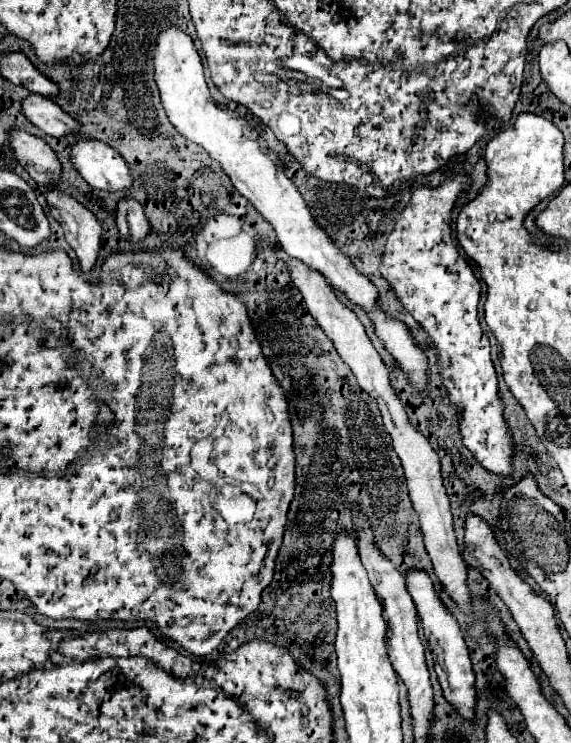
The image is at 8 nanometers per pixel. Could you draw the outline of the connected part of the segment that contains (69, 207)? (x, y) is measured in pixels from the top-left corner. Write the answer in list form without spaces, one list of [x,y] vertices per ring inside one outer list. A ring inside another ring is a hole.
[[[53,189],[47,195],[47,201],[51,205],[51,215],[55,221],[61,223],[65,231],[65,239],[71,245],[71,249],[77,253],[77,259],[81,263],[81,271],[89,273],[99,257],[101,249],[101,225],[95,219],[95,215],[85,209],[81,203],[77,203],[73,197],[59,193]]]

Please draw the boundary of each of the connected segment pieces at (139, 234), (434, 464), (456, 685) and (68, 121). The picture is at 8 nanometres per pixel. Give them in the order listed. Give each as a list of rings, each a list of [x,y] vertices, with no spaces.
[[[127,195],[125,199],[119,201],[115,221],[117,221],[117,229],[119,229],[121,237],[127,241],[139,243],[151,233],[149,219],[145,217],[141,205],[131,195]]]
[[[279,251],[279,257],[289,265],[289,273],[293,283],[297,285],[297,289],[303,293],[303,299],[307,303],[309,313],[313,315],[313,319],[319,323],[319,327],[325,331],[325,335],[333,341],[339,357],[349,365],[349,369],[353,371],[359,387],[371,395],[381,411],[383,423],[387,433],[391,435],[391,443],[395,453],[401,459],[401,465],[405,469],[405,479],[407,479],[407,487],[409,487],[409,497],[413,501],[413,507],[419,515],[421,521],[421,531],[425,535],[425,547],[429,551],[429,557],[433,561],[433,569],[437,579],[443,583],[445,591],[459,603],[459,607],[467,613],[469,611],[469,589],[465,585],[465,561],[459,553],[457,541],[455,541],[455,531],[453,531],[453,521],[451,521],[451,509],[449,509],[449,499],[441,481],[441,473],[439,473],[439,457],[433,451],[433,447],[429,445],[429,441],[413,427],[413,423],[409,421],[405,407],[401,405],[401,399],[397,397],[395,389],[389,383],[389,375],[387,375],[387,367],[381,361],[377,349],[371,345],[361,321],[357,319],[357,315],[343,305],[337,295],[333,293],[333,289],[325,283],[325,279],[321,277],[321,273],[311,271],[305,263],[301,263],[299,259],[289,257],[287,253]]]
[[[423,569],[417,571],[407,571],[405,573],[405,581],[407,581],[407,591],[411,593],[413,601],[415,601],[415,609],[421,621],[421,627],[425,631],[433,661],[435,661],[435,671],[439,677],[439,683],[443,687],[443,695],[445,699],[467,719],[473,719],[473,707],[475,707],[475,675],[471,669],[471,659],[469,659],[469,651],[461,633],[461,627],[457,623],[457,619],[451,615],[451,611],[445,607],[445,603],[441,601],[441,597],[437,595],[433,581],[429,579],[429,575]]]
[[[29,95],[23,101],[23,113],[33,125],[57,139],[77,129],[77,121],[71,115],[67,115],[53,99],[43,95]]]

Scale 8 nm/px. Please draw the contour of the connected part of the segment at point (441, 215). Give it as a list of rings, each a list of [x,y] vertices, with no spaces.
[[[457,175],[451,181],[445,181],[437,189],[427,189],[419,187],[413,191],[413,197],[409,205],[403,209],[401,217],[395,223],[395,229],[391,231],[385,251],[383,251],[383,265],[381,265],[381,275],[389,281],[389,285],[395,289],[397,297],[405,305],[405,309],[421,323],[421,327],[431,335],[435,347],[437,347],[437,357],[439,357],[439,367],[441,367],[441,377],[445,381],[445,387],[449,389],[449,399],[453,405],[459,405],[461,411],[461,435],[465,447],[475,455],[475,459],[491,473],[511,473],[511,433],[505,425],[503,419],[503,405],[499,399],[499,387],[497,387],[497,373],[491,363],[489,355],[489,337],[483,333],[479,319],[477,319],[477,303],[481,295],[481,285],[477,277],[473,275],[473,269],[465,261],[465,257],[459,255],[455,243],[451,241],[451,209],[455,205],[455,199],[459,197],[461,191],[467,191],[469,183],[467,177]]]

